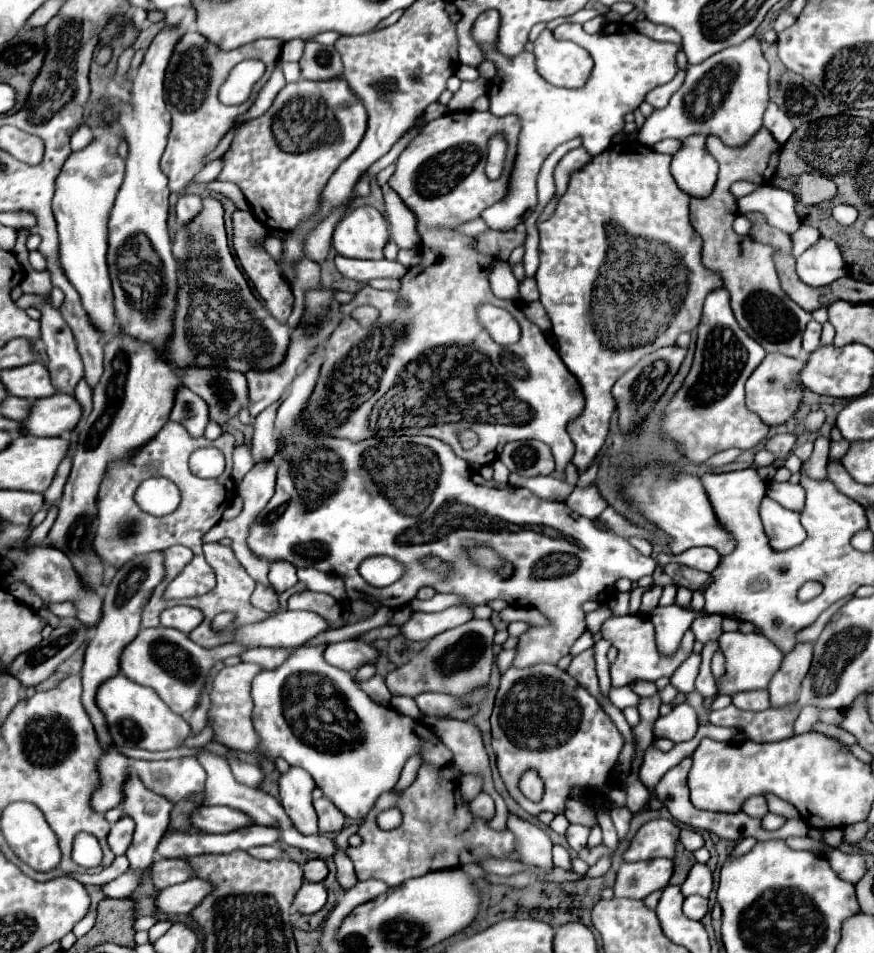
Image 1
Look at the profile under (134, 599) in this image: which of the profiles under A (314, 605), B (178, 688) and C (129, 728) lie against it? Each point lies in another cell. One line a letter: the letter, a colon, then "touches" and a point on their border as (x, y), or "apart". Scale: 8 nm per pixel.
A: apart
B: touches (123, 649)
C: touches (100, 709)

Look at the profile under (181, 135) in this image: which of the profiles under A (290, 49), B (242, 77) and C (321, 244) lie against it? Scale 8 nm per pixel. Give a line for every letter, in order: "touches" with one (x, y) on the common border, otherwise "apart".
A: touches (280, 51)
B: touches (228, 74)
C: apart

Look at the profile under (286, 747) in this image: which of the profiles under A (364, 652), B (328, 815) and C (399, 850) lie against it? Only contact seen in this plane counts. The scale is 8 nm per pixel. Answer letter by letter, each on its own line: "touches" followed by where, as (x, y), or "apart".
A: touches (333, 665)
B: touches (336, 807)
C: touches (376, 802)

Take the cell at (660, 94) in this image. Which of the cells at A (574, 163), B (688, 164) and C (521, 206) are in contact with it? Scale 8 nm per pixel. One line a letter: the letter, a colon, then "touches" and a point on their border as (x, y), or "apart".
A: apart
B: apart
C: touches (660, 85)

